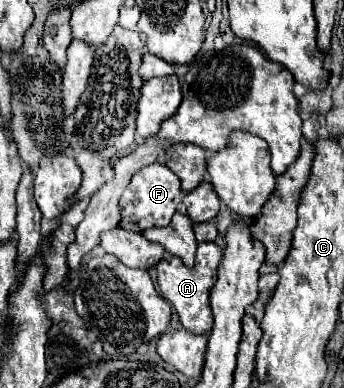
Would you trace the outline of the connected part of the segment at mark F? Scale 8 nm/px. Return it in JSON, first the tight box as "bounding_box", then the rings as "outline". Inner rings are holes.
{"bounding_box":[119,164,183,232],"outline":[[[151,164],[145,166],[143,170],[139,170],[129,186],[125,188],[119,206],[121,206],[121,228],[131,230],[131,232],[143,232],[147,228],[161,228],[167,226],[173,218],[173,214],[177,212],[179,204],[183,198],[183,190],[179,184],[179,178],[165,166],[165,164]]]}

